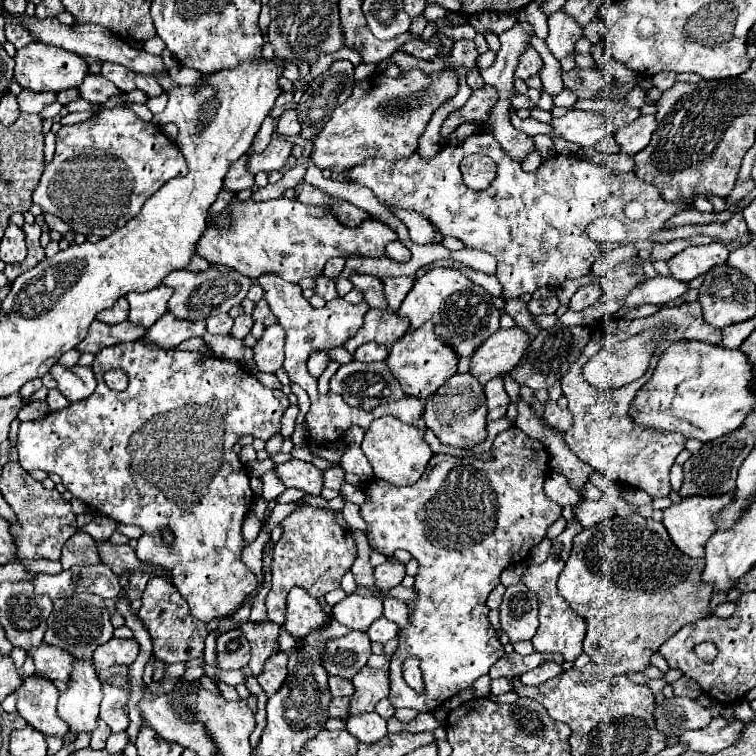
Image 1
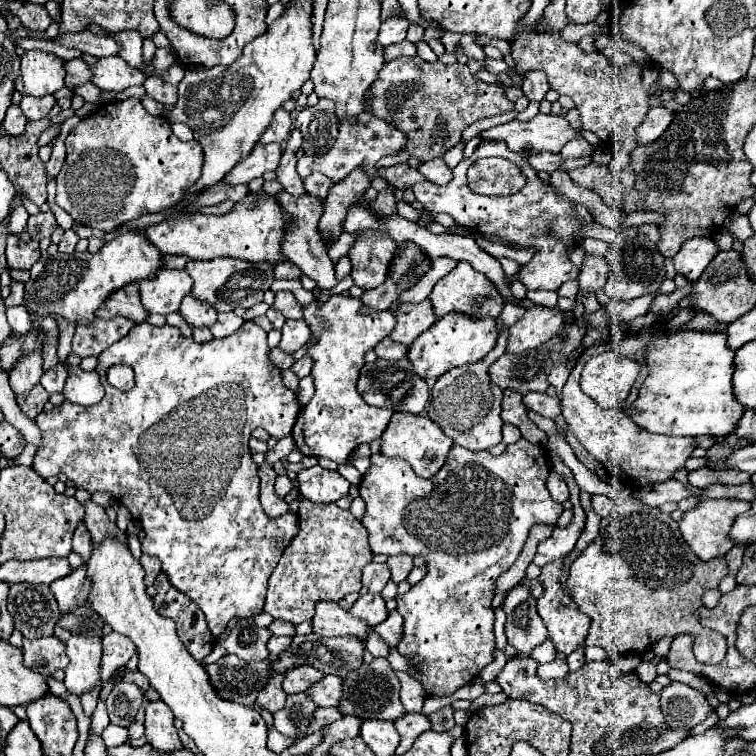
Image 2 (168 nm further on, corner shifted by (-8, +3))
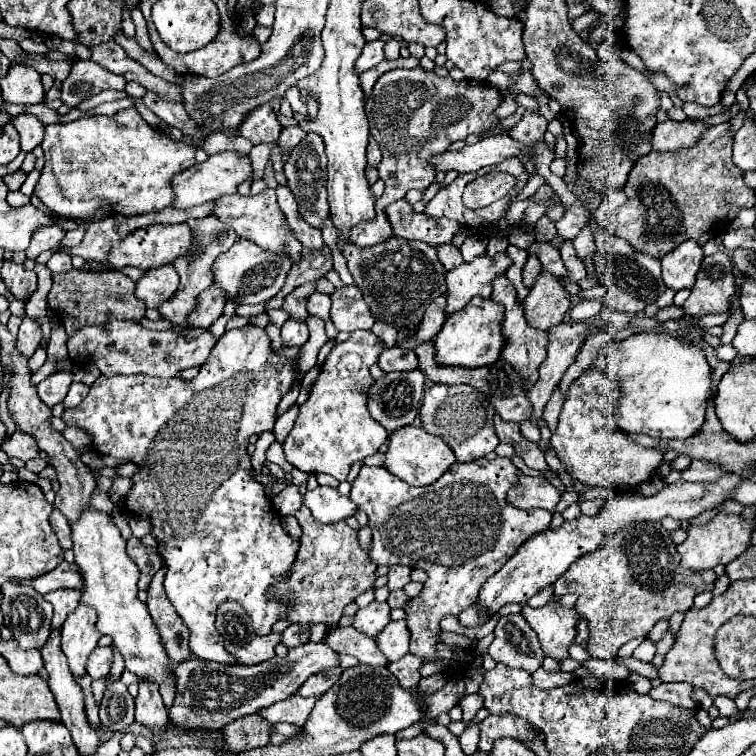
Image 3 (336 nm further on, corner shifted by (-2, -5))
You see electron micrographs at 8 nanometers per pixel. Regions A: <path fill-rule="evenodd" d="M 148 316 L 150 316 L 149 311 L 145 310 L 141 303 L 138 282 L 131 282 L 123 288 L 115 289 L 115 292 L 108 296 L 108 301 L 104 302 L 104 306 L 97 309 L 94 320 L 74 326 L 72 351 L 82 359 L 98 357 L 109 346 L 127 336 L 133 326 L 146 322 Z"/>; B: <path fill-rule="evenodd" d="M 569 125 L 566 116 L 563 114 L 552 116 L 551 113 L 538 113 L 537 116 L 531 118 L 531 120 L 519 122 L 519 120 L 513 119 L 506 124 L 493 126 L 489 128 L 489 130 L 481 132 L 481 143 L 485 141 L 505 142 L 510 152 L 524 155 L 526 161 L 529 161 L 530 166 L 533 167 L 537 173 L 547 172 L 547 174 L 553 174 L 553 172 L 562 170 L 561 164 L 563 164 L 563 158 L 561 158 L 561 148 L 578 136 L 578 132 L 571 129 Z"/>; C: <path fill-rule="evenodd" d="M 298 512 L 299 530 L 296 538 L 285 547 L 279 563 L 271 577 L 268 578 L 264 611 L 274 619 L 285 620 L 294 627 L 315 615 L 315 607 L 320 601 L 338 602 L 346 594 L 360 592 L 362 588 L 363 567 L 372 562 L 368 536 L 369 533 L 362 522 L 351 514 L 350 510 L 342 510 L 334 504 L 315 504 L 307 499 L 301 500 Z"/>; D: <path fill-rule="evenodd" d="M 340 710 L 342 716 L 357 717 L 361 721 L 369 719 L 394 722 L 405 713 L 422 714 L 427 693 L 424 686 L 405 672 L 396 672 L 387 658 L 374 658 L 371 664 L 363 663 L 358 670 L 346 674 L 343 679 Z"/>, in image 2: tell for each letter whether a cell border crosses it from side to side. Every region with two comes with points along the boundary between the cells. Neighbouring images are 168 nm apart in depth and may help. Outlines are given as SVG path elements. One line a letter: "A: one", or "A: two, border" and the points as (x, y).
A: two, border (96, 317), (106, 319), (116, 315), (123, 315), (136, 323)
B: two, border (559, 153), (545, 151), (535, 154), (526, 153), (524, 155)
C: one
D: two, border (396, 672), (401, 687), (398, 697), (406, 712)

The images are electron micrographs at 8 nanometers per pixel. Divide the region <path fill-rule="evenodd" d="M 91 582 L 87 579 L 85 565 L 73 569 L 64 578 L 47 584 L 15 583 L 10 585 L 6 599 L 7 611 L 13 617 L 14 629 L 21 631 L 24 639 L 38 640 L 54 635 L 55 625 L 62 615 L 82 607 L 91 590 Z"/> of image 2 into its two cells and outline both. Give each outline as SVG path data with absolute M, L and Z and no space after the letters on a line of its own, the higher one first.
M85 565L73 569L73 572L64 578L59 578L50 584L51 593L57 601L61 616L86 603L91 584L87 579Z
M11 584L6 605L13 617L14 629L21 631L24 639L38 640L54 635L61 615L50 585Z

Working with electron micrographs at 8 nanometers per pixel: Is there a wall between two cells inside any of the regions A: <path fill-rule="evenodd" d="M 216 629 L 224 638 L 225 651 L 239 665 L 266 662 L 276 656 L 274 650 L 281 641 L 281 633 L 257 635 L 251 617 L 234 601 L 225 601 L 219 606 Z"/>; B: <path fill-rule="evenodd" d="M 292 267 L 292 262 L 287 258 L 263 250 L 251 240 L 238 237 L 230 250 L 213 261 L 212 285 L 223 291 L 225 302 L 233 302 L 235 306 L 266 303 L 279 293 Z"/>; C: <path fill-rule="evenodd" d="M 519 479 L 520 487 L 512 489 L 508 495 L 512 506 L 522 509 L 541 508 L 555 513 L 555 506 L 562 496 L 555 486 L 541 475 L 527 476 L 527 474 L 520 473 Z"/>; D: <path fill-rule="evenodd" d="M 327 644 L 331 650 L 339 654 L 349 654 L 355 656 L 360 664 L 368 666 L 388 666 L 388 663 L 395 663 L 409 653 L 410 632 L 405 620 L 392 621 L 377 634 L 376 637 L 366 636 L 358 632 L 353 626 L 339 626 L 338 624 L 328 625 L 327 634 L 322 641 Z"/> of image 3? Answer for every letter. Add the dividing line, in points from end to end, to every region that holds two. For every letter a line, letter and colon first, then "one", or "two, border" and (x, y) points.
A: one
B: one
C: one
D: two, border (375, 637), (376, 646), (388, 662)

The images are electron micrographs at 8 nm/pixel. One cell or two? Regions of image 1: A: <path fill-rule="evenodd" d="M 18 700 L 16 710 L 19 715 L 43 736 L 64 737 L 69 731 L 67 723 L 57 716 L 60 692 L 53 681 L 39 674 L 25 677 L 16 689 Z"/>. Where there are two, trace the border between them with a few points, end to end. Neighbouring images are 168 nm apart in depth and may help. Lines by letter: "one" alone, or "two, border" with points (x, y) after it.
A: one

